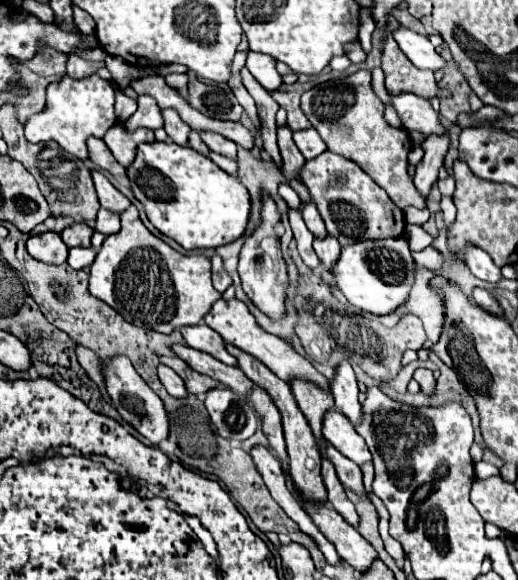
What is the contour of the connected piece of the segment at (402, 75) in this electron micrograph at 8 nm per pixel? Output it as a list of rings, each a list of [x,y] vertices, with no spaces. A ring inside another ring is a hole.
[[[391,35],[385,41],[385,49],[383,49],[383,57],[381,57],[381,69],[385,73],[385,87],[391,95],[415,93],[423,99],[449,95],[445,89],[441,89],[435,83],[435,77],[431,71],[417,69],[405,57],[405,53],[401,53],[401,49],[397,49],[397,43]]]

